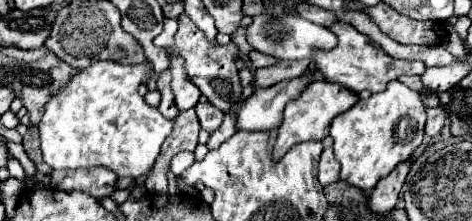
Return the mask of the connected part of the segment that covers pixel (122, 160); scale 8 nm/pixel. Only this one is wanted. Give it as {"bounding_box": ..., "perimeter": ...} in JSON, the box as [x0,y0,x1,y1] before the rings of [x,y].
{"bounding_box":[39,60,173,178],"perimeter":[[[95,60],[93,64],[79,68],[69,82],[45,104],[45,114],[39,122],[41,132],[41,152],[43,160],[51,168],[93,168],[93,166],[105,166],[111,168],[117,176],[131,176],[139,178],[147,174],[161,150],[161,144],[167,140],[167,136],[173,130],[173,120],[165,118],[159,108],[153,108],[145,102],[145,98],[139,92],[139,86],[151,76],[153,64],[141,62],[141,64],[121,64],[115,60]]]}

